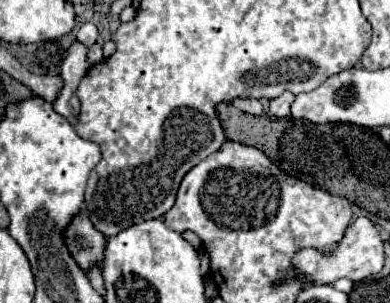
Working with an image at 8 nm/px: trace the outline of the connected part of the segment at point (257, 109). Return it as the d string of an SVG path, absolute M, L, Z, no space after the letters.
M237 98L237 100L233 100L233 104L243 112L249 112L249 114L255 114L255 116L261 114L261 102L255 100L255 98Z

